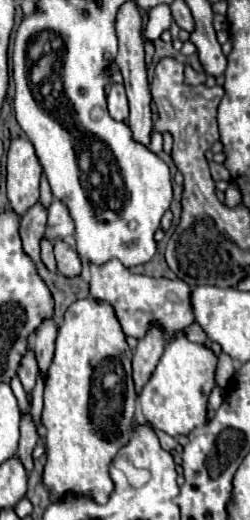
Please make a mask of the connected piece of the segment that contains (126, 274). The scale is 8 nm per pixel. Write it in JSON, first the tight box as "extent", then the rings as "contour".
{"extent":[89,260,195,342],"contour":[[[109,260],[103,266],[89,264],[91,276],[91,294],[95,300],[105,300],[115,308],[115,314],[121,322],[121,328],[127,336],[143,338],[151,324],[159,326],[165,332],[165,340],[171,342],[175,336],[185,336],[185,328],[189,328],[195,318],[189,304],[191,286],[183,280],[167,280],[167,278],[151,278],[143,274],[133,274],[119,260]]]}

